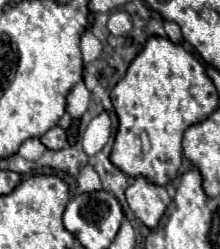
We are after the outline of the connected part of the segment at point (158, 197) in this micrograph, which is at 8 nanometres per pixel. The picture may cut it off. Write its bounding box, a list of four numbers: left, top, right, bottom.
[125,177,171,229]

